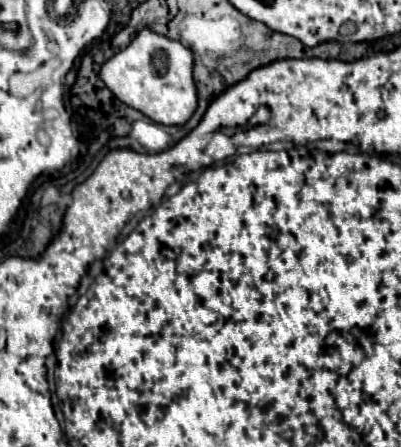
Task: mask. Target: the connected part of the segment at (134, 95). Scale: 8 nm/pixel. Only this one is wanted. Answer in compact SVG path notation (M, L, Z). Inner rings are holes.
M149 29L137 33L133 43L113 55L101 67L99 77L119 101L141 111L161 125L183 125L197 109L197 87L193 81L193 51L179 41Z

